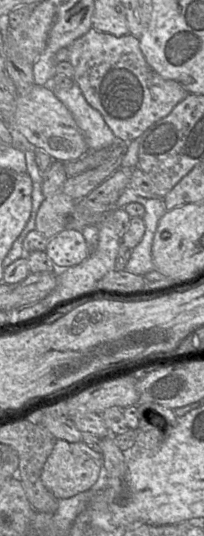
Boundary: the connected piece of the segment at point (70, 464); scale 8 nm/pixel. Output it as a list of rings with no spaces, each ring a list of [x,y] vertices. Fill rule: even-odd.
[[[56,440],[41,474],[45,487],[58,499],[69,499],[91,490],[99,480],[102,454],[93,446],[84,442]]]

